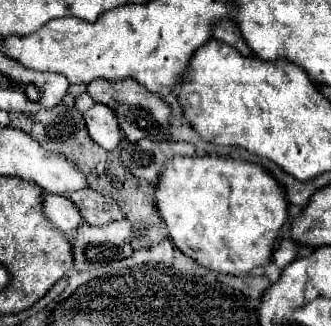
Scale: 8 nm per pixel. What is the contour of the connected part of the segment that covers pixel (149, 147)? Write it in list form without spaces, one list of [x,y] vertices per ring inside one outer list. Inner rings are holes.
[[[142,139],[140,143],[130,143],[120,151],[120,159],[130,169],[130,173],[154,185],[158,183],[166,161],[174,157],[194,157],[194,155],[196,151],[194,145],[190,143],[178,143],[178,141],[154,143],[148,139]]]

